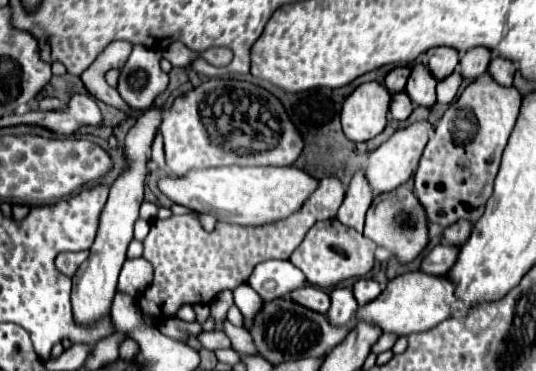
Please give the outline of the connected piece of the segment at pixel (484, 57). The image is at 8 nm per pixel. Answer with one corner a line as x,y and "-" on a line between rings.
473,47
471,51
467,51
461,57
459,69
461,69
463,77
477,79
479,75
483,75
487,71
489,61
491,61
491,51
487,51
487,47

